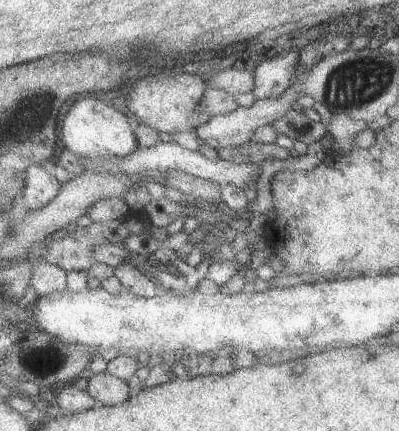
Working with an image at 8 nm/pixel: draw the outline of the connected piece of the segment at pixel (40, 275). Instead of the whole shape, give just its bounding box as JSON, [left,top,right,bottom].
[32,258,69,298]

